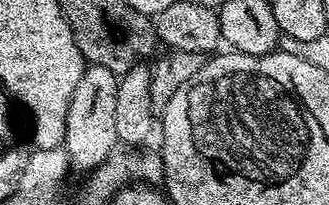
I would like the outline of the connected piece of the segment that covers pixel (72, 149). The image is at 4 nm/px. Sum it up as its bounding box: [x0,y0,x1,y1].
[64,64,119,174]

